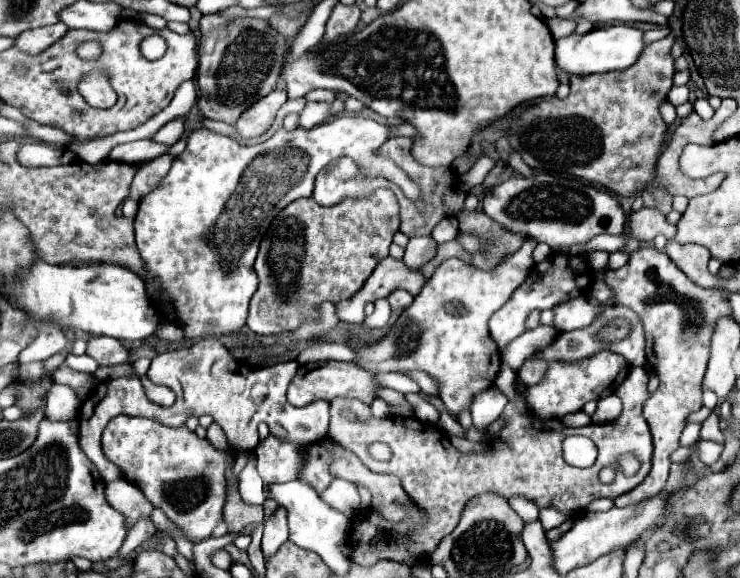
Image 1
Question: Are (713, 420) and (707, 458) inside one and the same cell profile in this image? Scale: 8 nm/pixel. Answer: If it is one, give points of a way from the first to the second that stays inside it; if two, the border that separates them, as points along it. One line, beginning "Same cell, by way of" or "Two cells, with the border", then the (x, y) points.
Two cells, with the border (699, 439), (718, 442), (719, 444), (723, 445)

